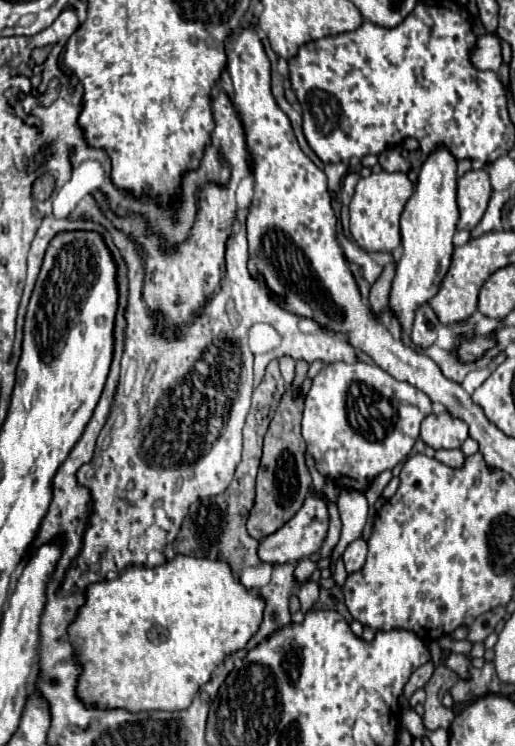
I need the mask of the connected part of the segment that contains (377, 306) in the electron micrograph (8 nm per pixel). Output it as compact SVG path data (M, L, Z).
M387 265L381 273L381 277L373 283L371 287L371 293L369 293L369 305L373 309L373 313L381 313L387 309L389 305L389 291L391 291L391 281L393 281L393 275L395 275L395 267L393 265Z

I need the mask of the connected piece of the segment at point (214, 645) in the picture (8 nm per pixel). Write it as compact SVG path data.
M177 555L153 569L127 567L113 581L89 585L85 603L67 627L75 657L83 665L77 697L89 709L127 709L131 713L187 709L199 687L209 681L211 671L223 663L223 657L243 649L257 633L263 609L265 601L245 589L225 561Z

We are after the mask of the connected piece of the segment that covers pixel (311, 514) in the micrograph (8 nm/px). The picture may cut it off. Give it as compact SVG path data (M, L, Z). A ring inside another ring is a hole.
M309 495L303 503L303 507L299 509L299 513L295 513L295 517L291 521L287 521L279 531L275 531L273 535L265 537L259 545L259 559L263 563L295 563L303 557L309 557L313 553L317 553L327 537L327 527L329 527L329 513L327 513L327 505L321 497L317 495Z

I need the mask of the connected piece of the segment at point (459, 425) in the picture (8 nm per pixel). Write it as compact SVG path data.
M449 411L431 413L421 423L421 439L437 449L459 449L467 439L467 423L453 417Z

